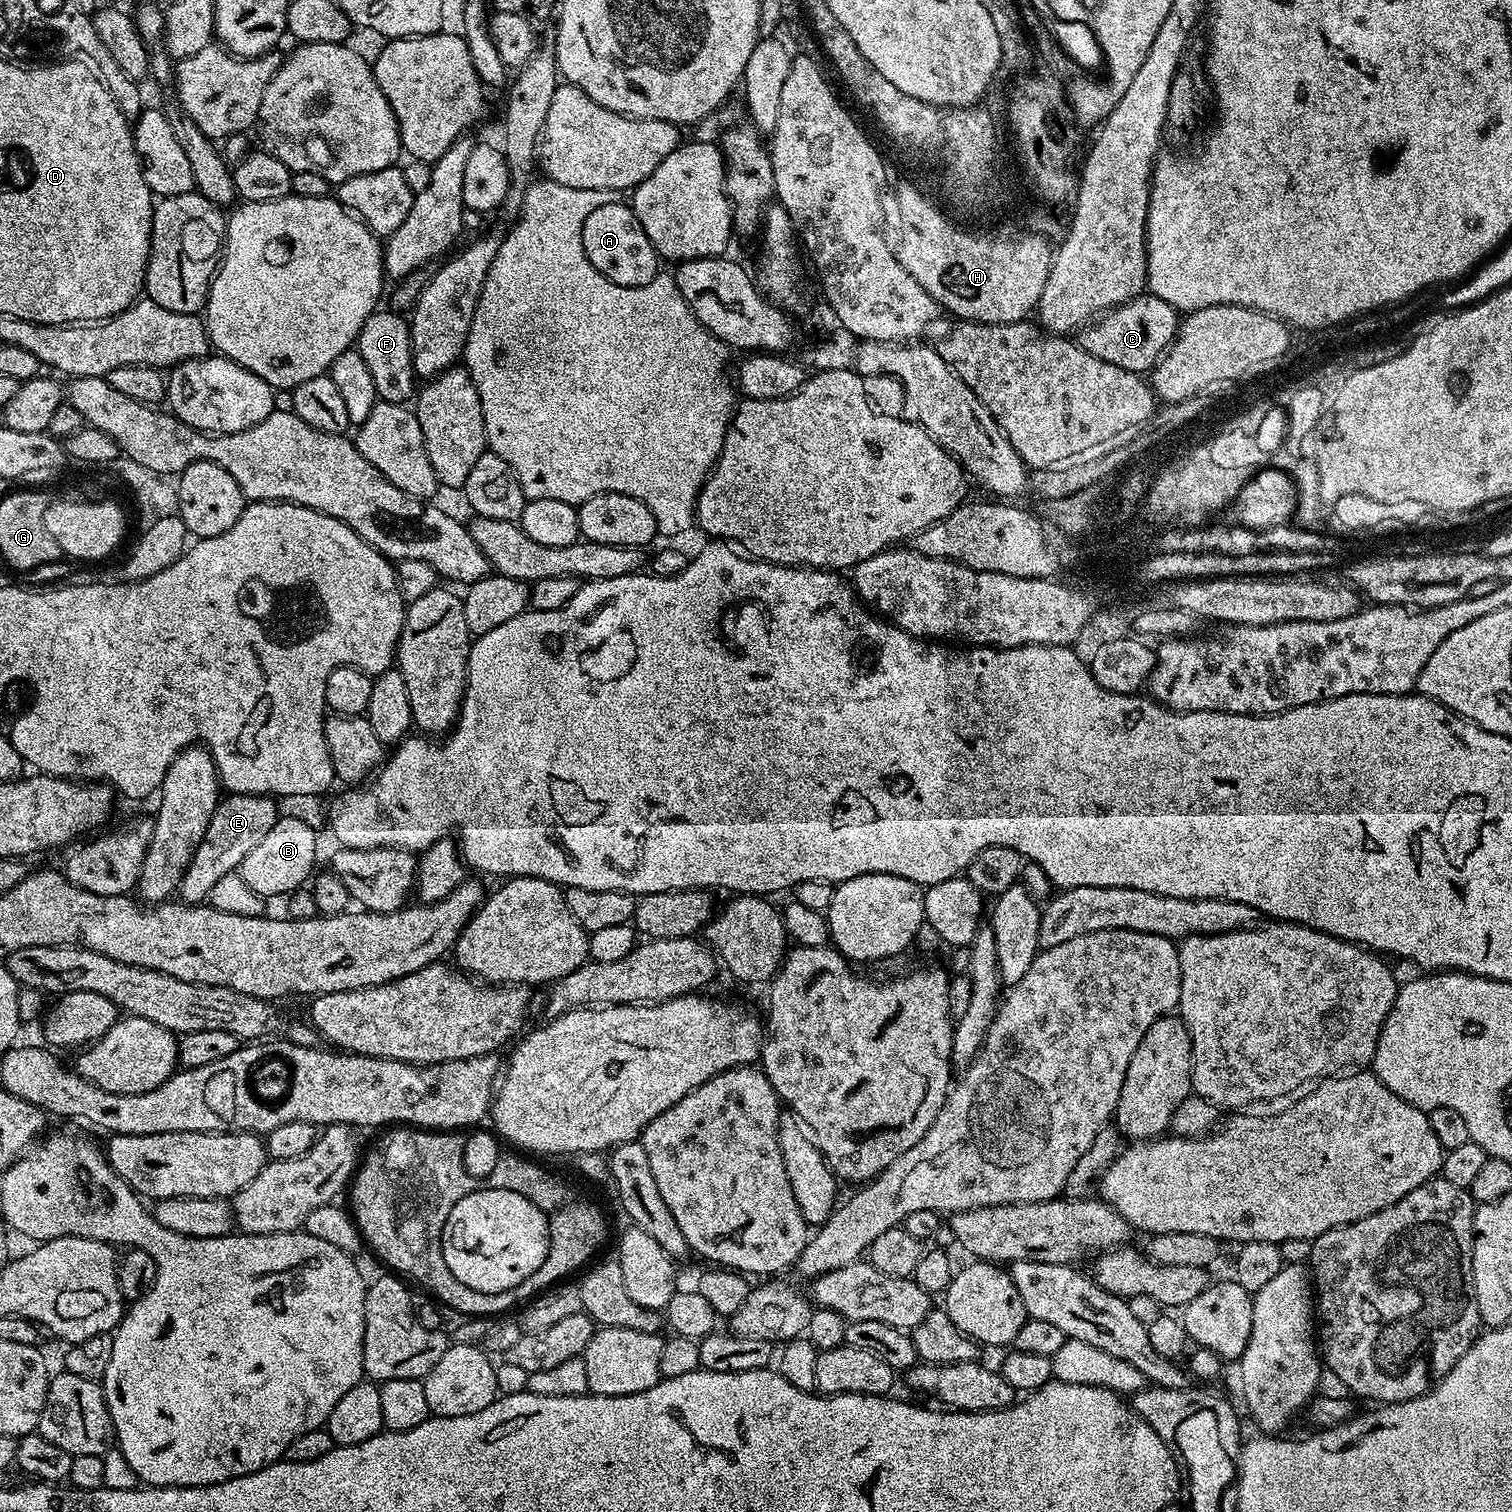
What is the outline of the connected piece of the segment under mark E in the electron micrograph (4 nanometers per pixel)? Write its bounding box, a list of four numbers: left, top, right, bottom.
[178,794,278,906]

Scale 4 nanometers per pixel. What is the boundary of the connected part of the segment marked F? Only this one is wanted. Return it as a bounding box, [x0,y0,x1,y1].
[358,310,418,405]

